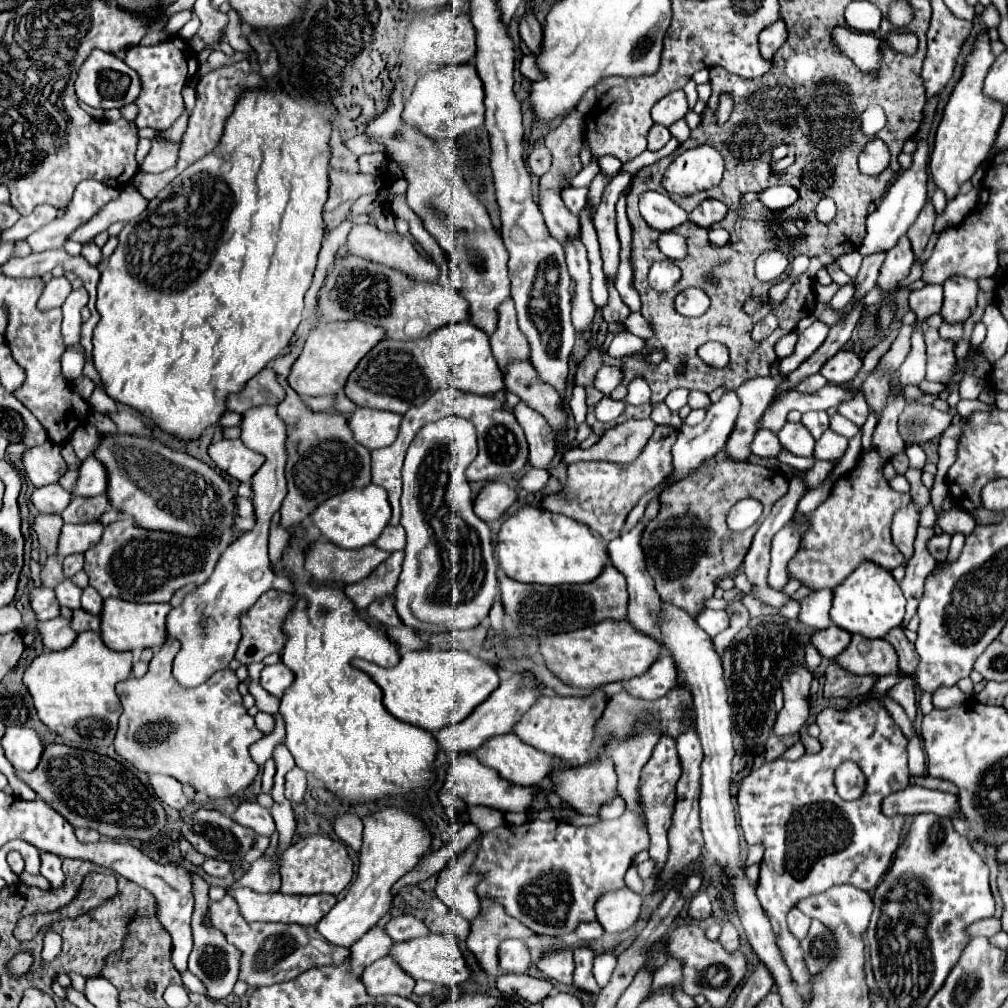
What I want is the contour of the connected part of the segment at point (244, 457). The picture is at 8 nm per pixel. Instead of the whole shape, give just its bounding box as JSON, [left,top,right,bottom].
[208,439,264,481]

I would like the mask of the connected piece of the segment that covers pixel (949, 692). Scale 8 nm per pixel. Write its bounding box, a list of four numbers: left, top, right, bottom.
[934,685,968,709]

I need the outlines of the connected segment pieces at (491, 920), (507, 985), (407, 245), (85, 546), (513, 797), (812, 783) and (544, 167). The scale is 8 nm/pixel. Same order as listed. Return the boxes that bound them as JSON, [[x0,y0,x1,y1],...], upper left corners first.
[[466,899,534,977],[496,973,552,1003],[346,225,440,281],[56,521,104,559],[446,753,534,813],[736,701,910,985],[528,147,552,177]]

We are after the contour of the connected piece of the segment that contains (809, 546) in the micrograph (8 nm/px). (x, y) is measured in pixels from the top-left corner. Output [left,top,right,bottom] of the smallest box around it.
[788,385,910,589]

